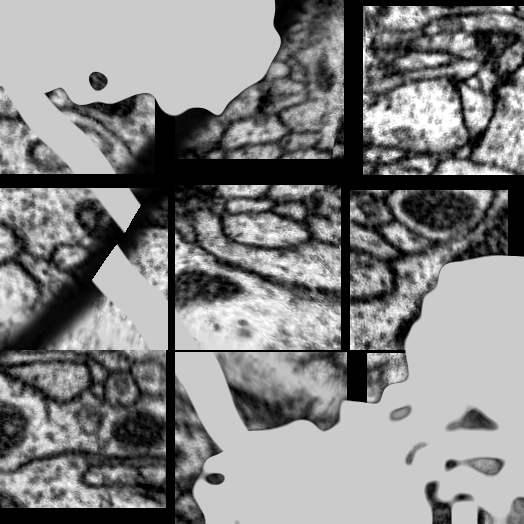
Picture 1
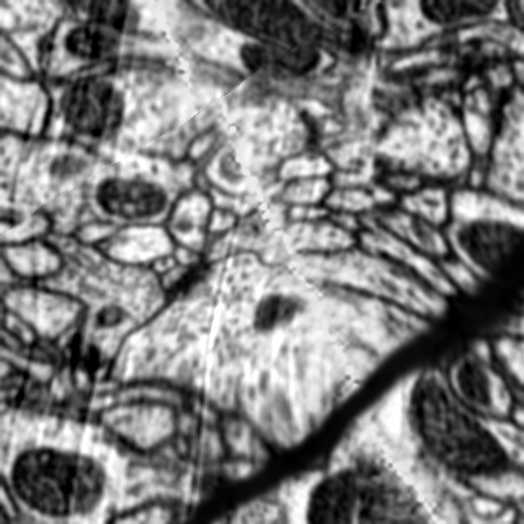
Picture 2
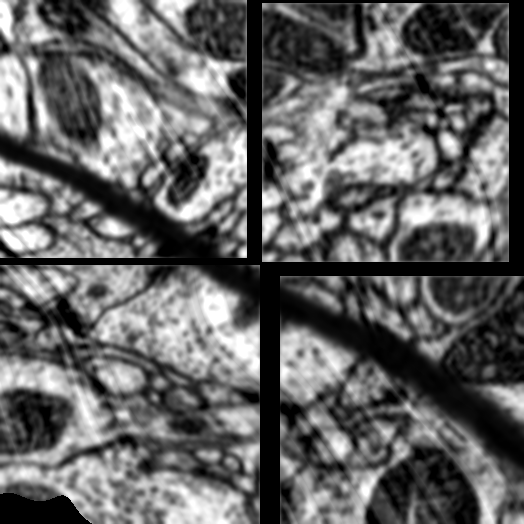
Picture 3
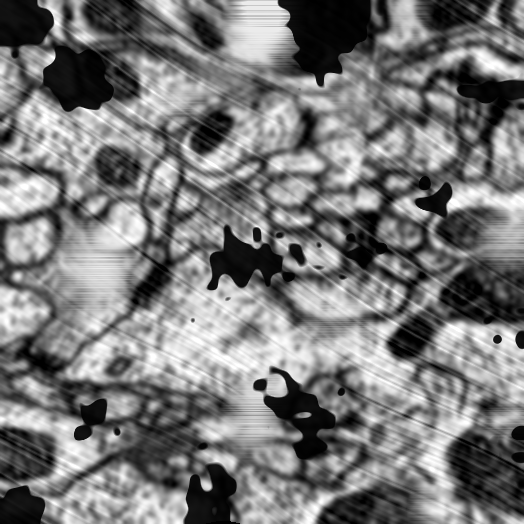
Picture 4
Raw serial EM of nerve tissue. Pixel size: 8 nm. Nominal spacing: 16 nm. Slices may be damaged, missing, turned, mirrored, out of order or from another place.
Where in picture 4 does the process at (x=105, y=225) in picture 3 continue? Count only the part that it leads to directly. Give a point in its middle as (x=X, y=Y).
(x=123, y=226)

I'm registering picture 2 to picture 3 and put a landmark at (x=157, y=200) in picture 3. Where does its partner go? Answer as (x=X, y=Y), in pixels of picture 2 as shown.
(x=209, y=172)

